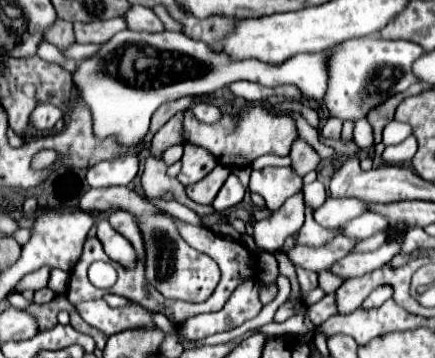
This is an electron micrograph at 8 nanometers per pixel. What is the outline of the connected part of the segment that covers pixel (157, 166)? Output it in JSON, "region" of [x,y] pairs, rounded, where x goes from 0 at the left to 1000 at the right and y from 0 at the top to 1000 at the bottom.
{"region":[[[343,436],[331,455],[329,489],[324,489],[324,517],[338,550],[352,556],[375,556],[379,539],[393,539],[402,561],[430,573],[434,584],[444,584],[457,601],[485,601],[499,595],[485,573],[457,573],[448,561],[439,561],[428,542],[425,520],[416,517],[407,500],[384,489],[384,461],[377,450]]]}

